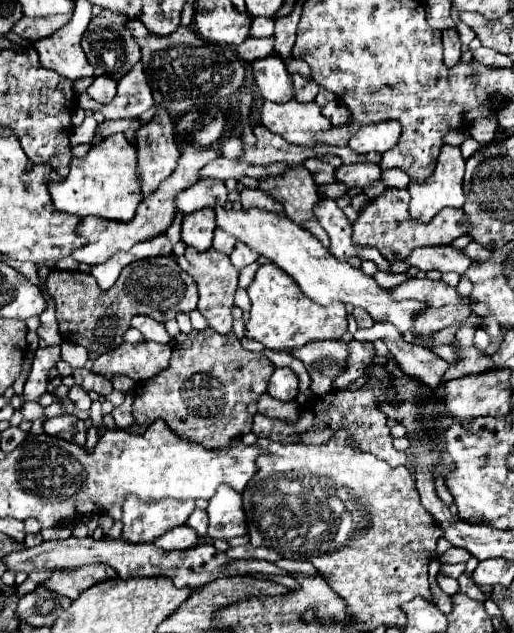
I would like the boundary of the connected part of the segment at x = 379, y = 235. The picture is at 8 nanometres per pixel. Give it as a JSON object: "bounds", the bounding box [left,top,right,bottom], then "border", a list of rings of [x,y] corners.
{"bounds":[351,188,469,262],"border":[[[387,188],[379,198],[371,200],[369,206],[363,208],[359,218],[351,224],[353,226],[351,240],[355,242],[355,246],[377,248],[389,262],[395,262],[395,260],[407,260],[409,254],[419,246],[451,244],[455,238],[469,232],[467,216],[461,208],[459,210],[455,210],[455,208],[441,210],[431,222],[423,224],[423,222],[415,222],[409,216],[407,202],[409,202],[409,194],[399,188]]]}

